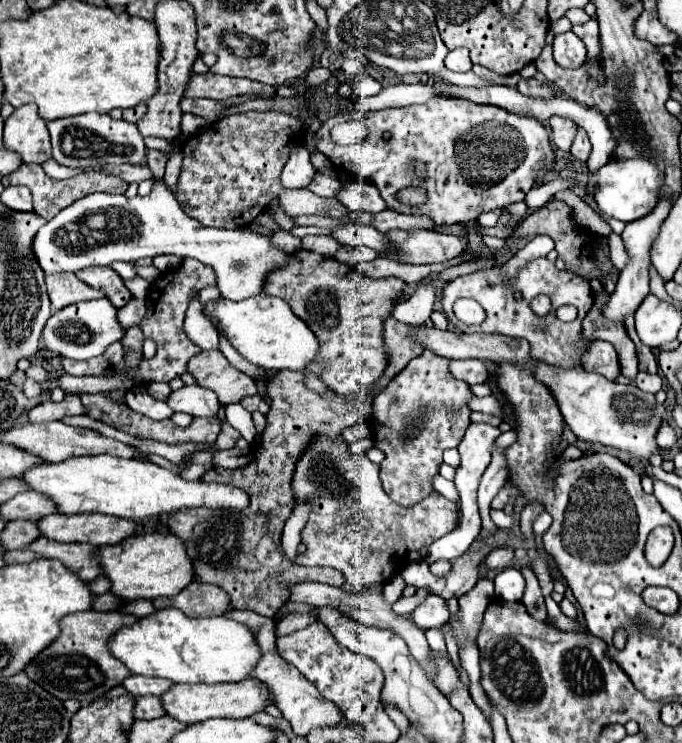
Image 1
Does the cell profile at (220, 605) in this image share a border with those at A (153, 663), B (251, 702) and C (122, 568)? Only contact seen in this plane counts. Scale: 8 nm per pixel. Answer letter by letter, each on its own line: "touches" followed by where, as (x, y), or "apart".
A: touches (193, 616)
B: apart
C: touches (181, 590)

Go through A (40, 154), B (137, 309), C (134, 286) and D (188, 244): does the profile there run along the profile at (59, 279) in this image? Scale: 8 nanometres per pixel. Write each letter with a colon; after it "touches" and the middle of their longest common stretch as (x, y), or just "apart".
A: apart
B: apart
C: apart
D: touches (60, 272)

